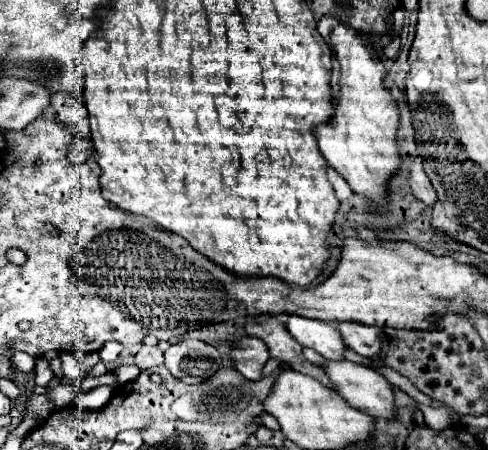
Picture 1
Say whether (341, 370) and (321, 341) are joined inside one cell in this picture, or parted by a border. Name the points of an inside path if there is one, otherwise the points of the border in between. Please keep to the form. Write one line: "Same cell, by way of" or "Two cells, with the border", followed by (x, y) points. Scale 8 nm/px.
Two cells, with the border (303, 347), (311, 347), (312, 349), (315, 349), (319, 353), (319, 356), (322, 356), (324, 359), (328, 359), (328, 361), (345, 360)

